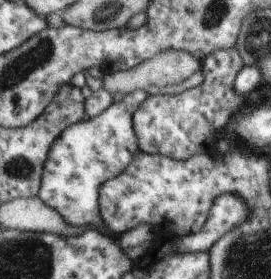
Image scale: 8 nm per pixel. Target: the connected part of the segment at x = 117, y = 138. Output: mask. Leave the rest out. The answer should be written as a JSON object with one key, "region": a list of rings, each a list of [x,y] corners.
{"region":[[[138,88],[122,95],[122,99],[111,102],[98,116],[70,125],[70,130],[54,142],[54,150],[50,150],[50,162],[46,162],[46,174],[41,174],[40,190],[37,197],[55,210],[75,230],[91,228],[101,224],[100,208],[98,204],[98,190],[109,178],[116,177],[128,168],[129,162],[138,152],[137,138],[132,125],[132,114],[143,104],[148,95]]]}

